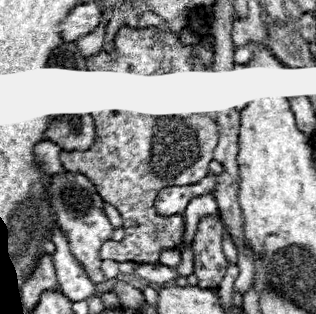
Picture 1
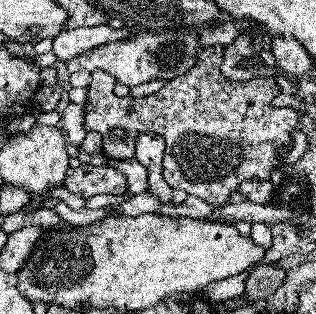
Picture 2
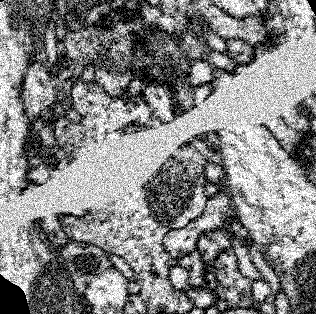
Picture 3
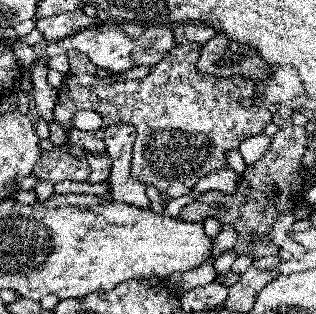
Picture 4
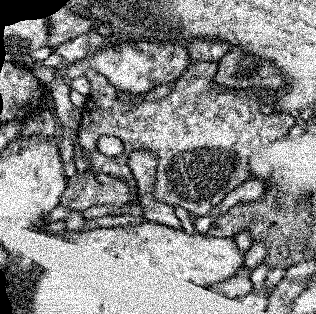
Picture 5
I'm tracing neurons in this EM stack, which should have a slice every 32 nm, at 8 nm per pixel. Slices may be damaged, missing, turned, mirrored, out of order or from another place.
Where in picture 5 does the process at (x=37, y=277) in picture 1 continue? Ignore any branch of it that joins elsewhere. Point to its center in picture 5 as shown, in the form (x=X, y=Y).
(x=62, y=26)

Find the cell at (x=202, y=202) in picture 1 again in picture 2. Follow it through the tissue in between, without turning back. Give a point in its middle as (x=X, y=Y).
(x=136, y=173)

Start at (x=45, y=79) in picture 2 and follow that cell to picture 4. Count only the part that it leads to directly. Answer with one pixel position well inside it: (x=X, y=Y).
(x=25, y=55)

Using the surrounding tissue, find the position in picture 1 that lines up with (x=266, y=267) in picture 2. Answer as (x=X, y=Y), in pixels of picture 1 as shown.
(x=276, y=47)

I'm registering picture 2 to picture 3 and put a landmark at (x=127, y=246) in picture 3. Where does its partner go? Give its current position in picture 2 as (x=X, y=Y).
(x=172, y=99)

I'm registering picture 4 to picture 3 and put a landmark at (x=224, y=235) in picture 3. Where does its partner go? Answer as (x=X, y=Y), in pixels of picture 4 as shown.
(x=106, y=181)

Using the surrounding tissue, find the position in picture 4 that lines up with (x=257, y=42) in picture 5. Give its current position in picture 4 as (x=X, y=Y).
(x=242, y=30)

